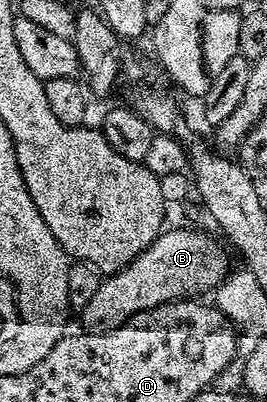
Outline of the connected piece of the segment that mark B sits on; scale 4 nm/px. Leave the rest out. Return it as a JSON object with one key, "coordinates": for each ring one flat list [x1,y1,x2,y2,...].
{"coordinates":[[172,228,161,231,155,242,146,246,142,254,138,254,121,272,113,272,101,279,98,290,94,290,94,298,86,302,86,306,79,309,78,316,85,332,108,332,119,324,125,324,129,316,137,312,145,312,148,308,156,308,160,304,166,304,181,298,200,298,203,292,211,293,224,280,230,272,228,260,224,252,208,236,200,232,191,232,188,228]]}

